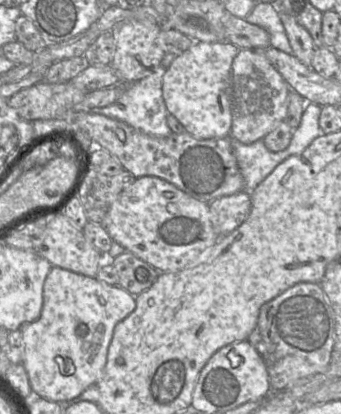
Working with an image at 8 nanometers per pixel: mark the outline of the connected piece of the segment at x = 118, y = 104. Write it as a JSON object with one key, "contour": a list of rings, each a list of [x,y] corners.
{"contour":[[[167,53],[163,57],[160,66],[149,76],[132,82],[126,83],[125,89],[120,97],[111,105],[106,107],[92,107],[84,110],[94,114],[104,115],[122,121],[131,127],[151,136],[167,137],[172,133],[172,130],[167,124],[168,110],[166,108],[162,94],[162,79],[165,70],[176,55]]]}

